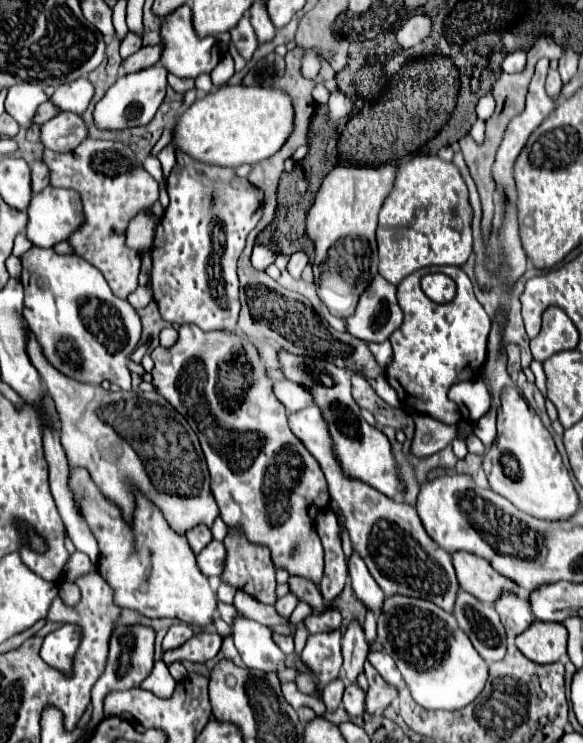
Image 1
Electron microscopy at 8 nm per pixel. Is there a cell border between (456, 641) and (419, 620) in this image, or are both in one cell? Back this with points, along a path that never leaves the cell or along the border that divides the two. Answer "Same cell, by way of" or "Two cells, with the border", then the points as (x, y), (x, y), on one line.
Same cell, by way of (438, 629)

